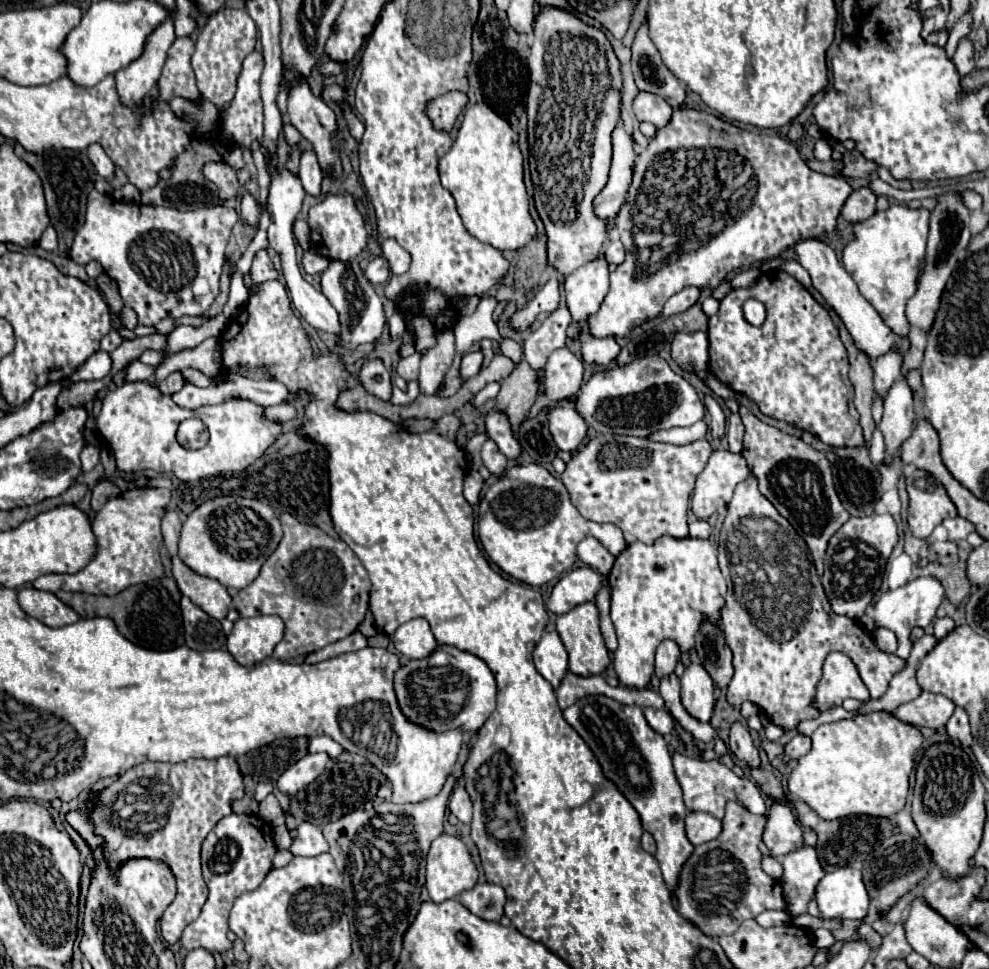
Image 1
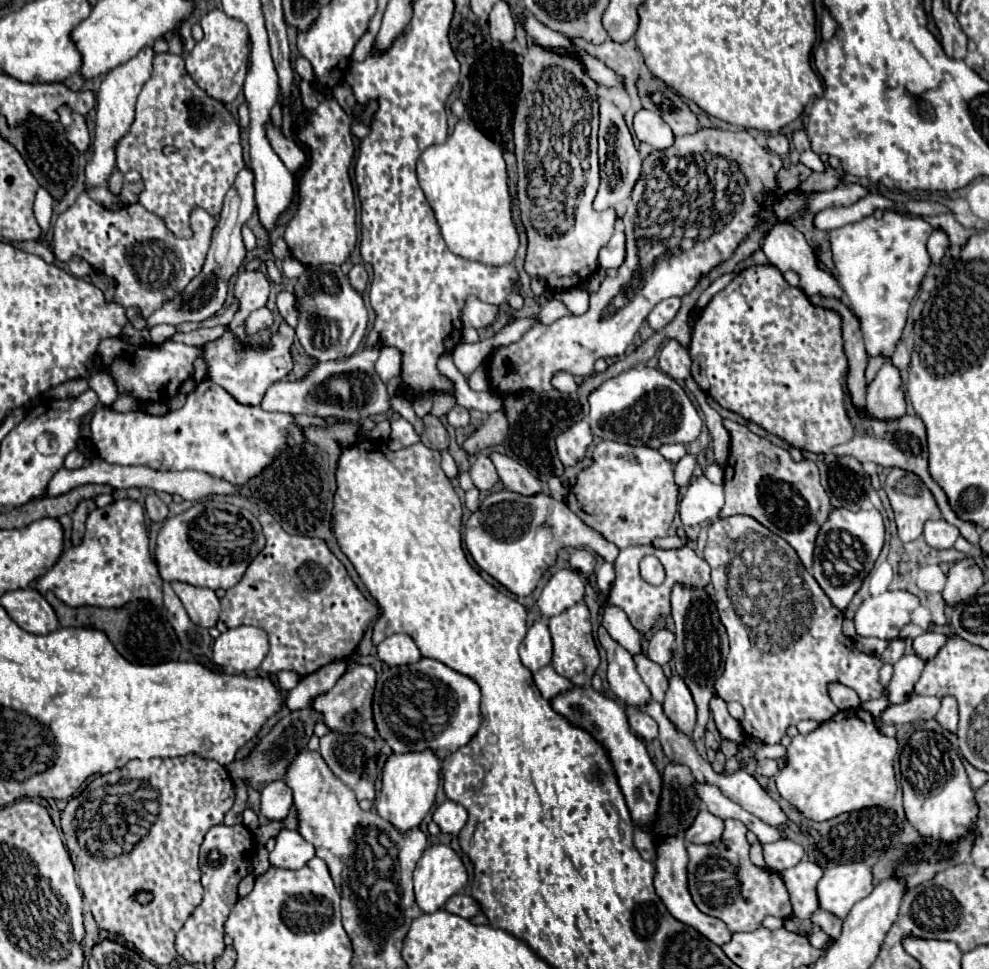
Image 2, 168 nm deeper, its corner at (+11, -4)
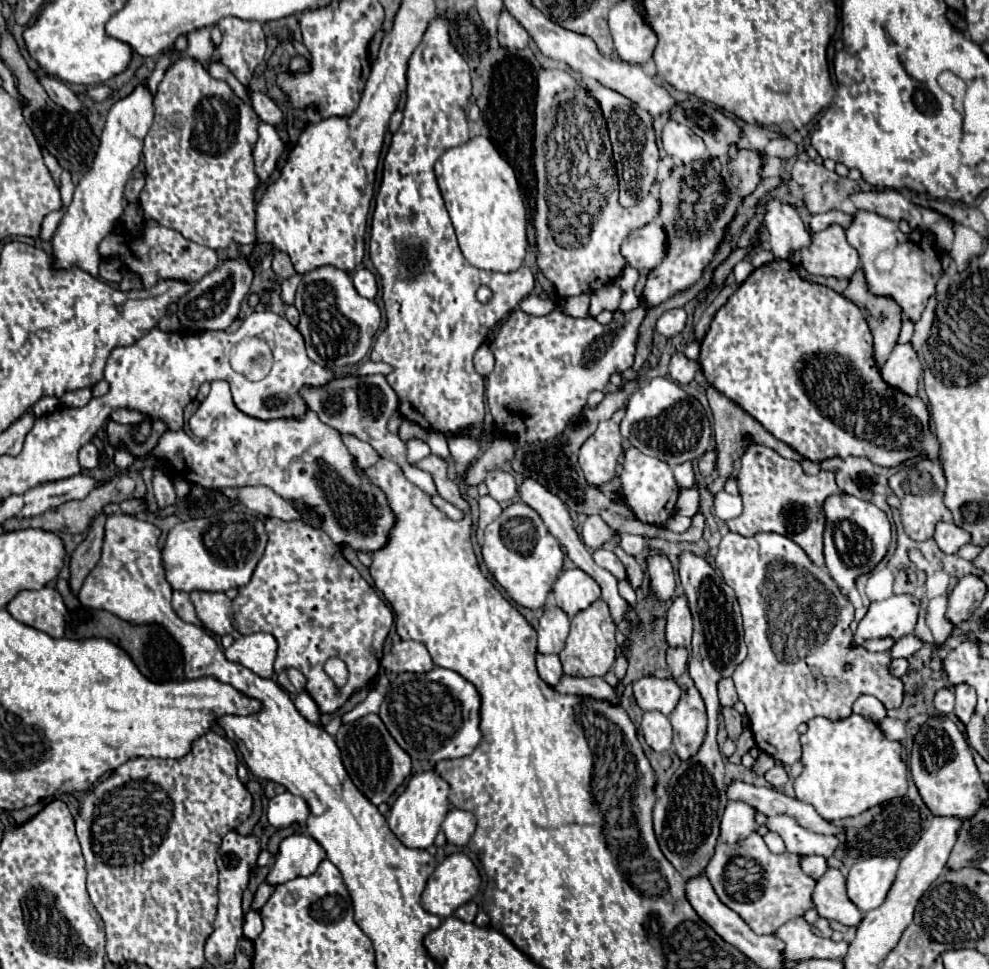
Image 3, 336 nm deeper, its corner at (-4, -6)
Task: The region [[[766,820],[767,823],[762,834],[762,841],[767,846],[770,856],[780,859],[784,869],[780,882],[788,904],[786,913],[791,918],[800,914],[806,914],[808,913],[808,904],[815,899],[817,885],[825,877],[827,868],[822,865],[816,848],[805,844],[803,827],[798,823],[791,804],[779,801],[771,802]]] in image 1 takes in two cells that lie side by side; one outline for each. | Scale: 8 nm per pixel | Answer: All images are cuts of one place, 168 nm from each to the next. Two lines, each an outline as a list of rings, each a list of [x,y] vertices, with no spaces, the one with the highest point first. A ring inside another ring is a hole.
[[[771,802],[766,820],[762,841],[770,856],[782,859],[806,845],[803,840],[803,827],[798,823],[791,804]]]
[[[807,845],[780,861],[784,869],[780,882],[788,904],[786,913],[791,918],[808,913],[808,904],[815,899],[817,885],[827,868],[822,865],[816,848]]]

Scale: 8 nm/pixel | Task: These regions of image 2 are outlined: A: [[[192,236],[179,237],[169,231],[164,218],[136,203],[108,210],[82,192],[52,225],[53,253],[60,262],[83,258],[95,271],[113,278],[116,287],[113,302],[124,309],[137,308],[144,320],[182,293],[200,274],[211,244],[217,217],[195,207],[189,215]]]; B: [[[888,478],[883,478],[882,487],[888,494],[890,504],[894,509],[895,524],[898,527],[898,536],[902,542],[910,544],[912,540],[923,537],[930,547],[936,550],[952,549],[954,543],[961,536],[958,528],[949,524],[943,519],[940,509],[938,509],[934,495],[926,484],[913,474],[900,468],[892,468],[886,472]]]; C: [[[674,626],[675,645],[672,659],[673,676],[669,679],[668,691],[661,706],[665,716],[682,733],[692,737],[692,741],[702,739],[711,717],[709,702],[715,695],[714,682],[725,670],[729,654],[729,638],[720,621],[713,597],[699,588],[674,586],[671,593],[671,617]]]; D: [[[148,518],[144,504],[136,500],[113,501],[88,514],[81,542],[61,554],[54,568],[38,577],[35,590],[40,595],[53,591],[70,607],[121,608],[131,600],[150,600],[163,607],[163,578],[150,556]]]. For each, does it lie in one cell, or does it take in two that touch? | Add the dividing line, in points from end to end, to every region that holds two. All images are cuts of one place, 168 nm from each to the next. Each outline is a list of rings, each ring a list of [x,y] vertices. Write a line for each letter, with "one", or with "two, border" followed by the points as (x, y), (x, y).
A: one
B: two, border (942, 519), (928, 519), (922, 529), (923, 536)
C: two, border (674, 672), (686, 684), (695, 704), (696, 723), (691, 731), (691, 735)
D: one

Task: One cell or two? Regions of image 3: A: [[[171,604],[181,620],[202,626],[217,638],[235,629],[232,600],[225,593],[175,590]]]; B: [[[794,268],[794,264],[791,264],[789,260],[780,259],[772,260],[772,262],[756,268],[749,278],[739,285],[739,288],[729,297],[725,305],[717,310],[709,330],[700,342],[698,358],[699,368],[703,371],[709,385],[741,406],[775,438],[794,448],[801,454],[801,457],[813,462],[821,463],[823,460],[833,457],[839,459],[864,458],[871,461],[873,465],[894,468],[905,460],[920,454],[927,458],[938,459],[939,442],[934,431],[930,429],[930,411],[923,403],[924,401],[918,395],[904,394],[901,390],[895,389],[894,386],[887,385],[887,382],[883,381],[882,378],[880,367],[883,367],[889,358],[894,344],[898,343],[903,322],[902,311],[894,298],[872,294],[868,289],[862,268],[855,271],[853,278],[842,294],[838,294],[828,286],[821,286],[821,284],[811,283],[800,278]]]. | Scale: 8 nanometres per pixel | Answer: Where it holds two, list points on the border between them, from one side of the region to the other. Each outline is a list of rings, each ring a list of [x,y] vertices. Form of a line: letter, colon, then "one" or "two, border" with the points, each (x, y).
A: two, border (190, 593), (189, 599), (196, 617), (202, 625)
B: two, border (841, 295), (849, 299), (858, 308), (868, 325), (872, 335), (874, 360), (879, 367)

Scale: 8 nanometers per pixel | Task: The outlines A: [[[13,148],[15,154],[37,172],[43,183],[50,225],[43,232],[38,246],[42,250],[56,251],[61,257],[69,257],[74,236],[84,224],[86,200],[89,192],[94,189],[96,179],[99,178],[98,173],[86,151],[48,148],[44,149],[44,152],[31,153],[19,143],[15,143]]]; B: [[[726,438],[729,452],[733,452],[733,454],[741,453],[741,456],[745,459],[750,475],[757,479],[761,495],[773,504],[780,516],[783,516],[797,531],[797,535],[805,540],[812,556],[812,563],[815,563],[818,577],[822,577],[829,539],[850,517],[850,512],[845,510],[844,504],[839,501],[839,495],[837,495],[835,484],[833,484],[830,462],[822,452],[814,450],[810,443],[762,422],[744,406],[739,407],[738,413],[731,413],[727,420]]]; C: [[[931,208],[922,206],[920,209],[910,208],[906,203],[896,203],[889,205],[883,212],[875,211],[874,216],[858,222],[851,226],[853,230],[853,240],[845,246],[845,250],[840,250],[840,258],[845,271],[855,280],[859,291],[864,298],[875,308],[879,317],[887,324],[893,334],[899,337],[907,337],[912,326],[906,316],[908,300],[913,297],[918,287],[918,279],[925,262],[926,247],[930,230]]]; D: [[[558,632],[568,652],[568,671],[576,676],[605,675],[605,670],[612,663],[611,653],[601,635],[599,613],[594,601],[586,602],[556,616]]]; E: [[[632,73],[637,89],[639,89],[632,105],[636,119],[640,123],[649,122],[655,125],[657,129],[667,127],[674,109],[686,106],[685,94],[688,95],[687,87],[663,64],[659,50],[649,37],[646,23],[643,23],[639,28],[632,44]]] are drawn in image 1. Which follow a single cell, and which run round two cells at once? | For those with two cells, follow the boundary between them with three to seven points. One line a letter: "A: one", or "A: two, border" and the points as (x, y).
A: two, border (49, 225), (57, 234), (56, 250)
B: two, border (738, 413), (744, 428), (741, 452)
C: one
D: one
E: two, border (639, 91), (649, 91), (660, 95), (674, 108)

